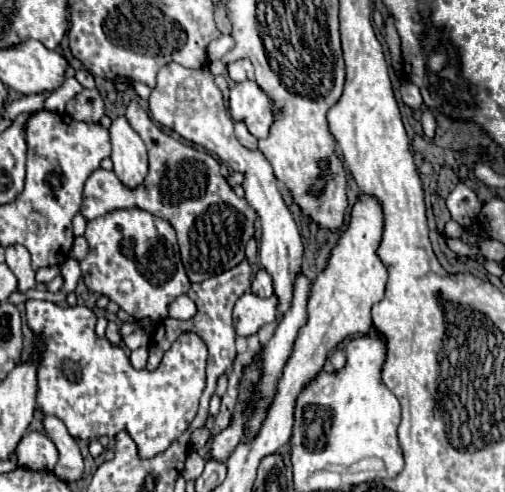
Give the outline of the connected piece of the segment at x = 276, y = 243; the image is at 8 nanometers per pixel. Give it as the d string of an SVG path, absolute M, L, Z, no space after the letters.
M167 63L165 67L161 67L157 73L157 85L149 97L149 113L159 125L179 133L183 139L189 139L195 145L205 147L209 153L215 153L221 161L225 161L233 171L241 171L247 177L241 187L245 189L247 203L255 209L261 221L259 257L265 271L273 277L273 287L275 287L275 295L279 297L279 317L281 317L291 305L293 283L303 265L301 235L291 211L287 209L277 189L277 179L265 155L259 149L243 147L235 139L233 121L231 117L227 117L223 105L223 93L213 83L211 71L207 67L199 71L191 71L177 63Z

